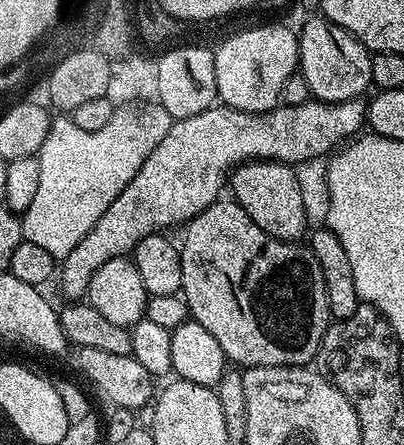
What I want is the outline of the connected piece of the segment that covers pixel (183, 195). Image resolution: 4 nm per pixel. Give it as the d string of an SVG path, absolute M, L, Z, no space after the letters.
M311 98L307 104L301 104L300 106L279 106L277 108L273 108L270 112L241 112L235 108L215 106L209 108L208 110L204 110L200 114L192 114L192 118L184 118L183 120L173 121L170 125L170 129L168 130L168 134L164 134L162 141L154 147L150 157L146 159L138 173L132 178L132 182L128 182L128 186L124 186L124 190L120 190L120 194L116 197L116 199L114 199L112 206L108 206L108 210L104 210L104 214L100 214L100 222L96 222L96 226L92 226L92 230L88 230L88 234L84 234L84 238L80 238L80 242L77 246L75 246L74 249L61 261L60 280L62 276L62 292L68 299L70 299L67 301L81 301L83 297L89 293L92 278L106 262L112 262L114 258L120 258L121 256L129 257L131 253L133 253L134 247L137 246L144 238L165 233L167 230L170 230L166 228L174 228L177 224L179 224L179 226L185 226L190 223L192 218L196 218L196 214L200 214L205 210L205 208L212 206L215 200L219 199L219 197L223 195L224 189L228 184L228 177L231 173L233 173L234 169L237 168L238 165L249 164L251 160L278 160L281 164L299 166L298 164L304 163L305 160L314 160L317 156L327 155L326 157L329 157L335 149L355 139L355 137L363 131L364 125L368 120L368 108L365 103L362 103L363 101L361 99L356 99L345 100L339 104L323 104L322 101Z

